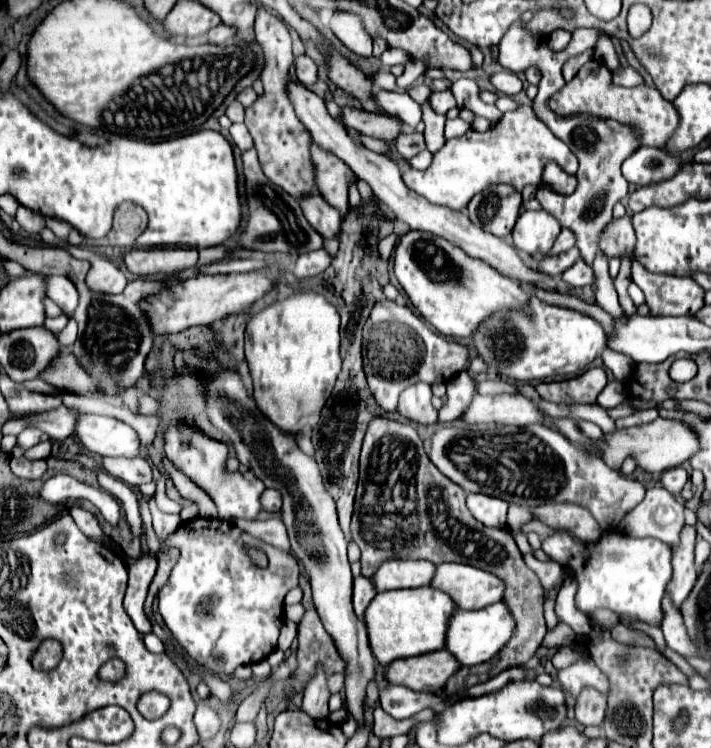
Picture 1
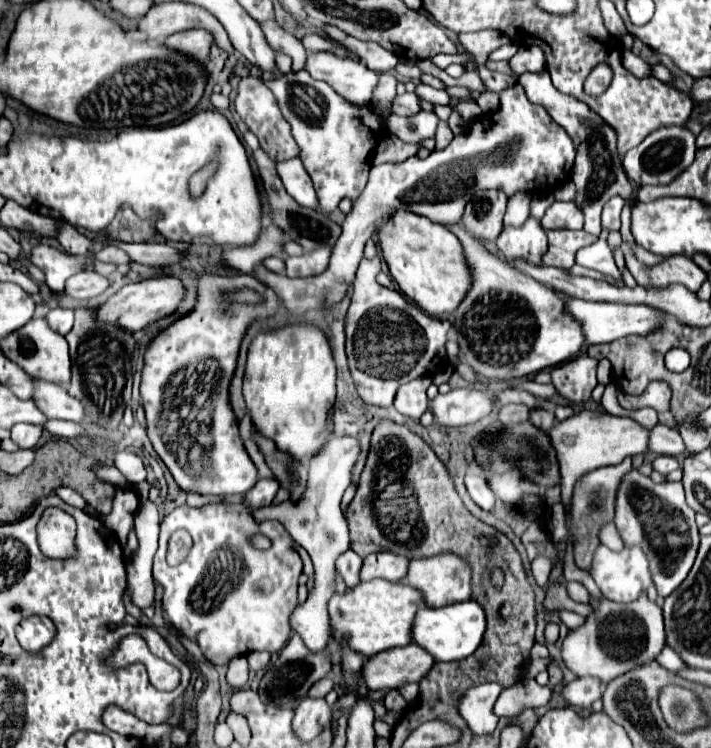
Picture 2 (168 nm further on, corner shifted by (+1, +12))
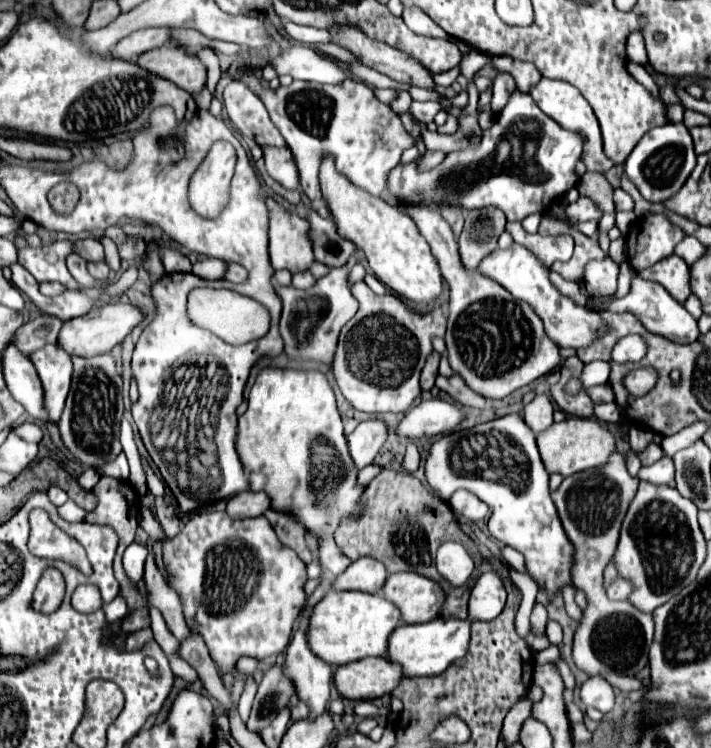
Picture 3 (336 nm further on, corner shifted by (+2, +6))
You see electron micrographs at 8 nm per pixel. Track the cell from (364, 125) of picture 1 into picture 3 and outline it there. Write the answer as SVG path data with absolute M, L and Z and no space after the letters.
M414 102L412 104L412 114L422 120L422 122L432 122L434 116L440 112L440 104L438 102Z

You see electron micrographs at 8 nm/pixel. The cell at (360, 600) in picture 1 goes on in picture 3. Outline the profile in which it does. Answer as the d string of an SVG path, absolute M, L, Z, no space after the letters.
M262 370L256 384L250 390L248 410L238 418L236 450L244 462L244 470L250 480L250 490L264 490L270 498L270 508L276 512L292 514L304 530L318 534L318 560L332 574L338 576L350 566L350 560L338 550L334 542L334 532L342 520L360 518L364 504L364 486L358 484L358 470L348 454L348 442L344 438L344 426L336 408L334 392L320 372L298 372L298 370Z

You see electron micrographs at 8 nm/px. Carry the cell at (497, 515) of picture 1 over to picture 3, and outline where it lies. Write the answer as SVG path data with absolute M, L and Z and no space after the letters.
M458 490L448 500L448 504L450 504L454 514L464 516L464 518L468 518L472 522L478 522L478 520L488 516L488 506L482 500L478 500L474 494L470 494L468 490Z

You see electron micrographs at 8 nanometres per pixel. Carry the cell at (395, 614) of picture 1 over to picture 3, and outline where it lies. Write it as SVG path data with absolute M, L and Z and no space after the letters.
M328 592L322 602L314 606L308 622L310 650L326 664L348 664L368 656L386 656L388 636L400 624L398 608L380 594L366 592Z

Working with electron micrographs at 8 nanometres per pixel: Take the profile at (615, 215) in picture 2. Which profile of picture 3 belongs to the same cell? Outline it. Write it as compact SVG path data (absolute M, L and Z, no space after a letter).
M586 172L578 184L578 192L592 198L602 212L614 212L612 204L612 184L606 180L604 174L590 174Z

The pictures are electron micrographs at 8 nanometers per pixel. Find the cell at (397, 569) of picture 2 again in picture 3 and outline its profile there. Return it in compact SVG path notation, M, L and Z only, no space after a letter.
M360 558L352 562L338 578L334 578L334 590L362 590L368 594L378 594L384 586L388 572L376 558Z

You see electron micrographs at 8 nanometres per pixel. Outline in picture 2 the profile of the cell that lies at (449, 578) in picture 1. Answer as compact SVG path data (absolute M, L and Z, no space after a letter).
M445 552L445 554L439 554L439 556L411 560L409 574L407 574L407 578L403 582L417 588L417 590L421 590L423 596L425 596L427 606L439 608L439 606L471 600L471 592L473 592L471 590L471 578L473 578L471 566L461 556Z

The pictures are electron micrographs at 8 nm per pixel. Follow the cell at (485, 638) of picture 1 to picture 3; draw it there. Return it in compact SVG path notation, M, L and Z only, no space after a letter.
M434 618L424 624L402 624L394 630L394 634L390 634L386 658L394 664L400 664L406 678L438 676L450 666L450 662L466 654L468 642L470 642L470 622L466 620Z

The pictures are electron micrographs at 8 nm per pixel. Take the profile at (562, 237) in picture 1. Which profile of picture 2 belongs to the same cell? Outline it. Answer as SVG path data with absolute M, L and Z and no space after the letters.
M555 202L545 212L541 224L546 230L580 230L583 214L575 202Z

